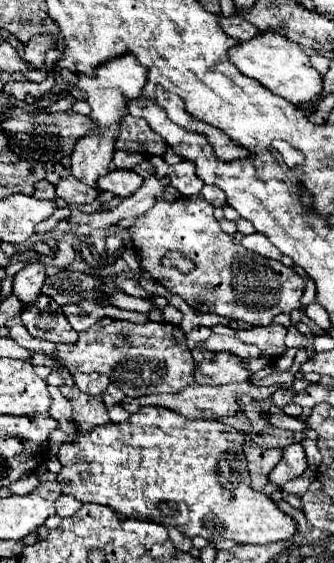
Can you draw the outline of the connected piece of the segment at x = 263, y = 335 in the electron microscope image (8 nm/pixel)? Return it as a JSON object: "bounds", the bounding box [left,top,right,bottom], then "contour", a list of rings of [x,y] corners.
{"bounds":[240,323,286,373],"contour":[[[272,323],[268,327],[250,327],[248,331],[240,331],[240,339],[244,343],[252,343],[264,351],[264,357],[248,359],[246,367],[254,373],[254,371],[262,369],[264,365],[270,365],[274,359],[282,357],[286,353],[284,337],[286,337],[286,327],[276,325],[276,323]]]}

